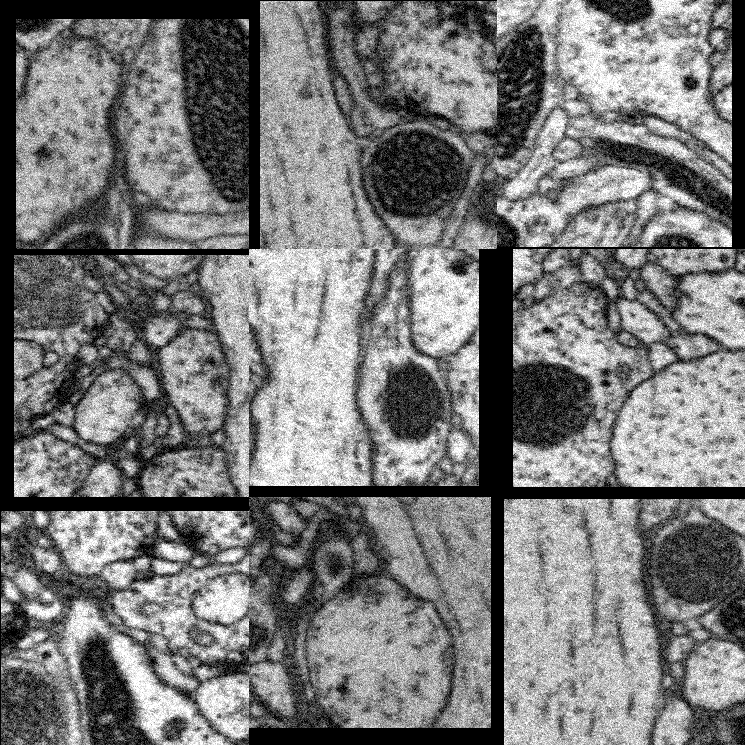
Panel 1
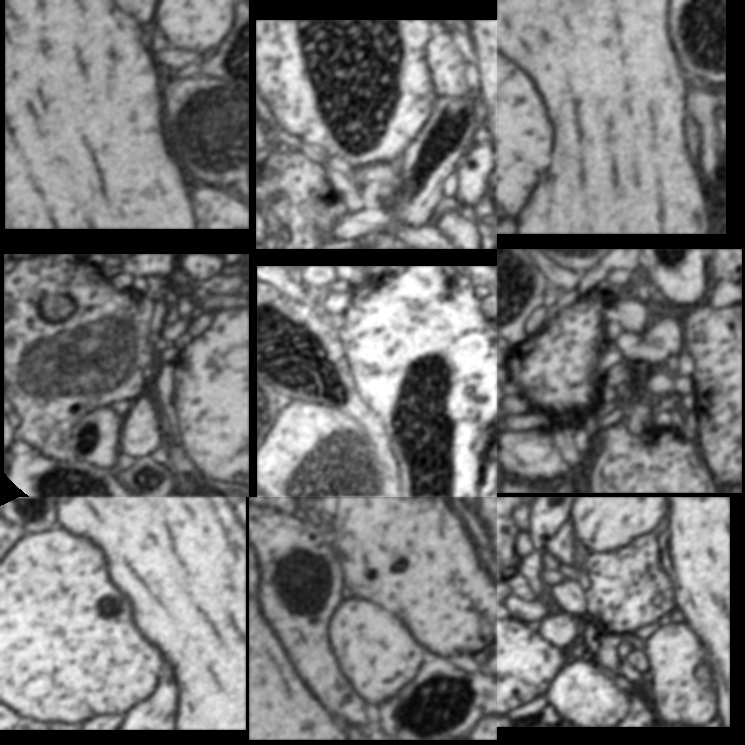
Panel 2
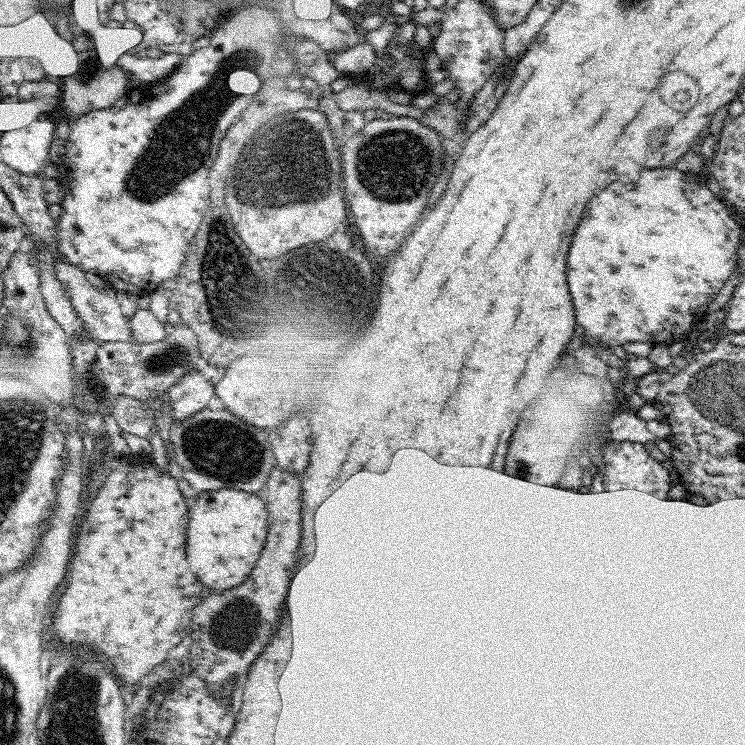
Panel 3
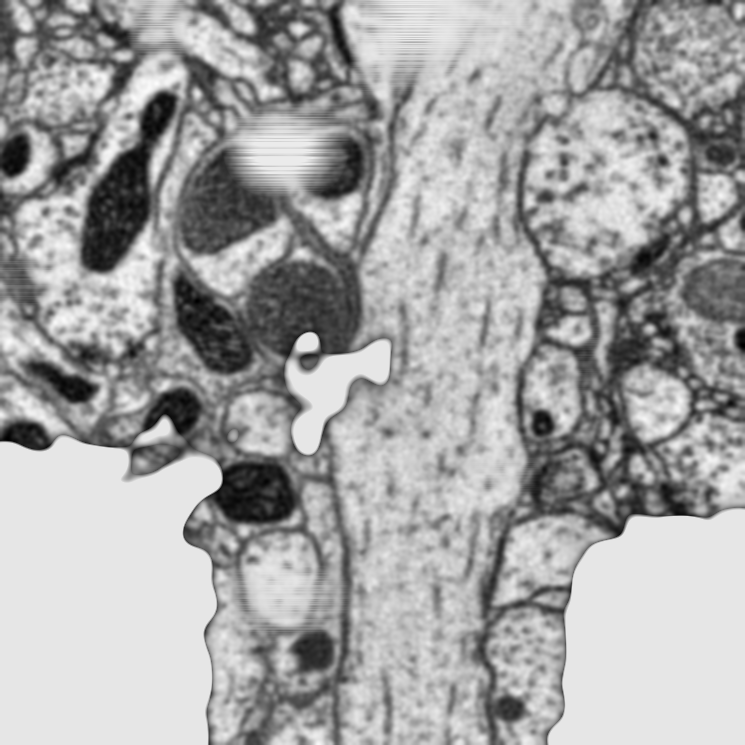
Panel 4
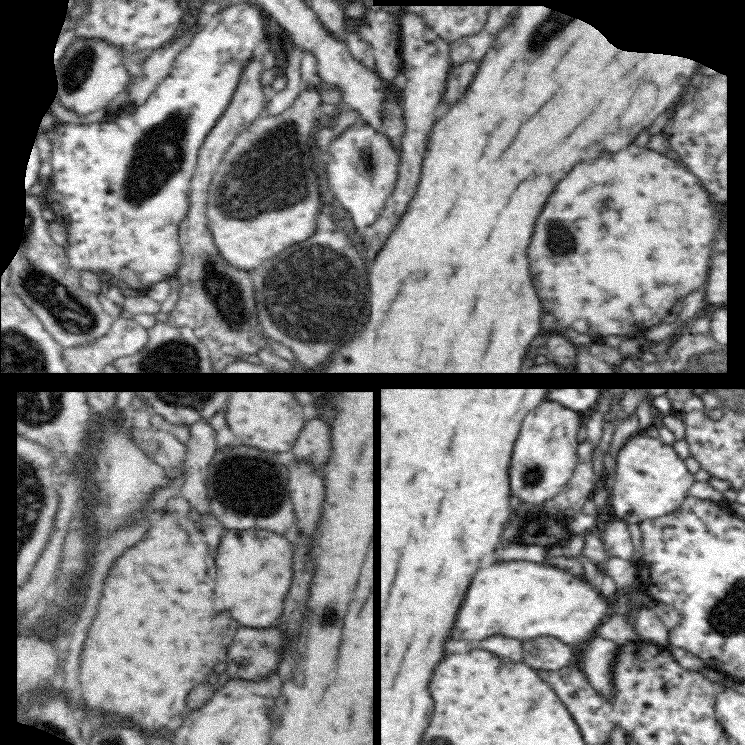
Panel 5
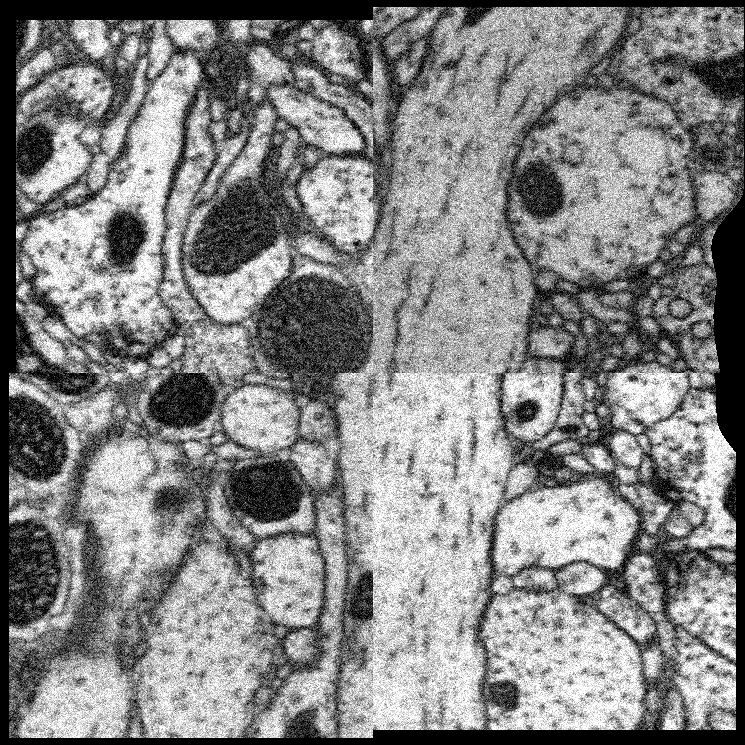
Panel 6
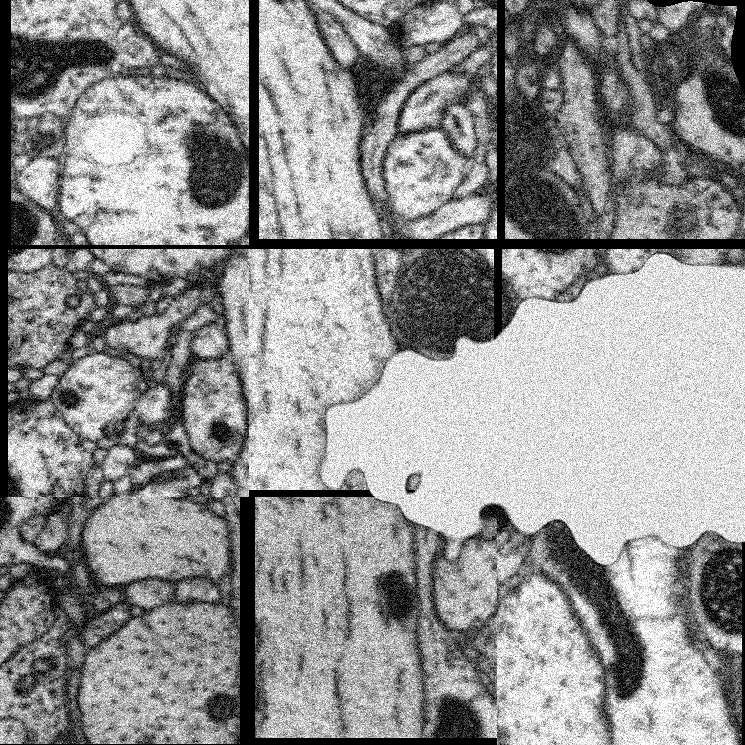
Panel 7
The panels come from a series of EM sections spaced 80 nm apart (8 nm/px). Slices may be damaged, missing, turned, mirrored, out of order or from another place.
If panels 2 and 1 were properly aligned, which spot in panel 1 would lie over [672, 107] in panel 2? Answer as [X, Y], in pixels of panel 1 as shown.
[339, 120]

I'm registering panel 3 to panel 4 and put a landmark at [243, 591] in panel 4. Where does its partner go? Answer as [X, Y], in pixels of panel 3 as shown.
[186, 545]

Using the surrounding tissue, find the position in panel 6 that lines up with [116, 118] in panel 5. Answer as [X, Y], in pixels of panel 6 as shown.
[81, 202]

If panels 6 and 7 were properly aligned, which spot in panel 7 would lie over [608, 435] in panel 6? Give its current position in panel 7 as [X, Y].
[133, 451]

